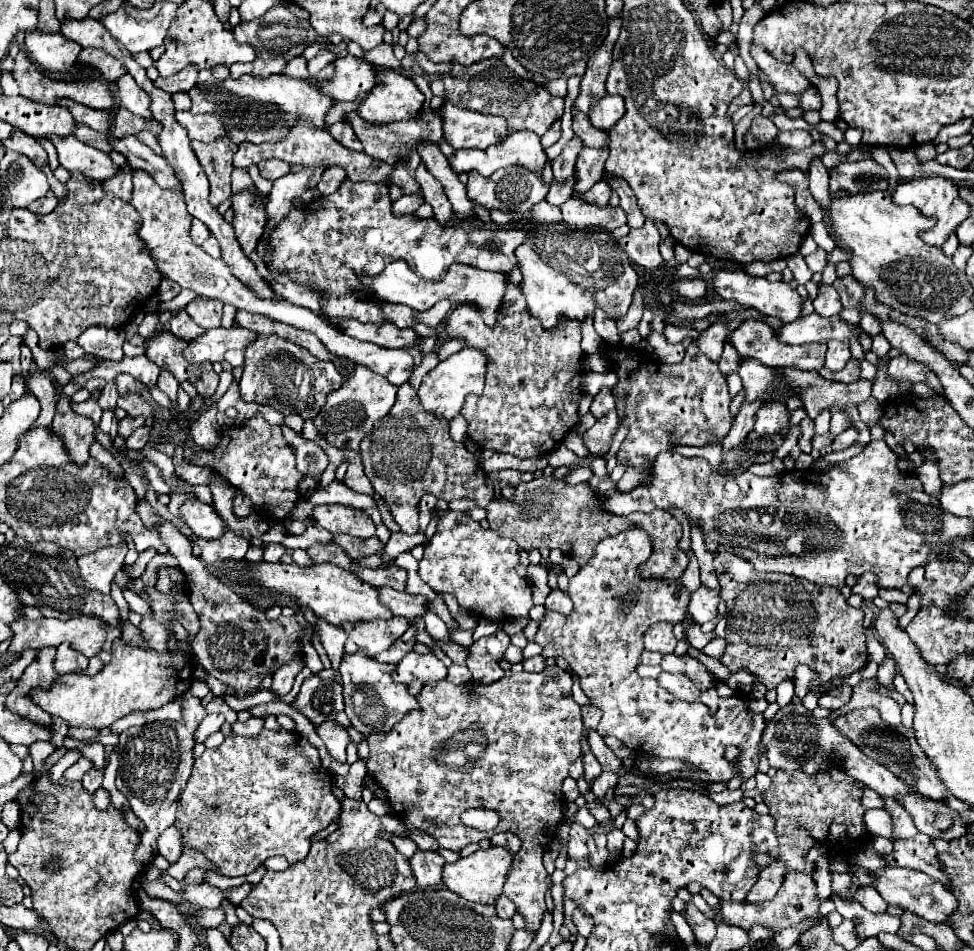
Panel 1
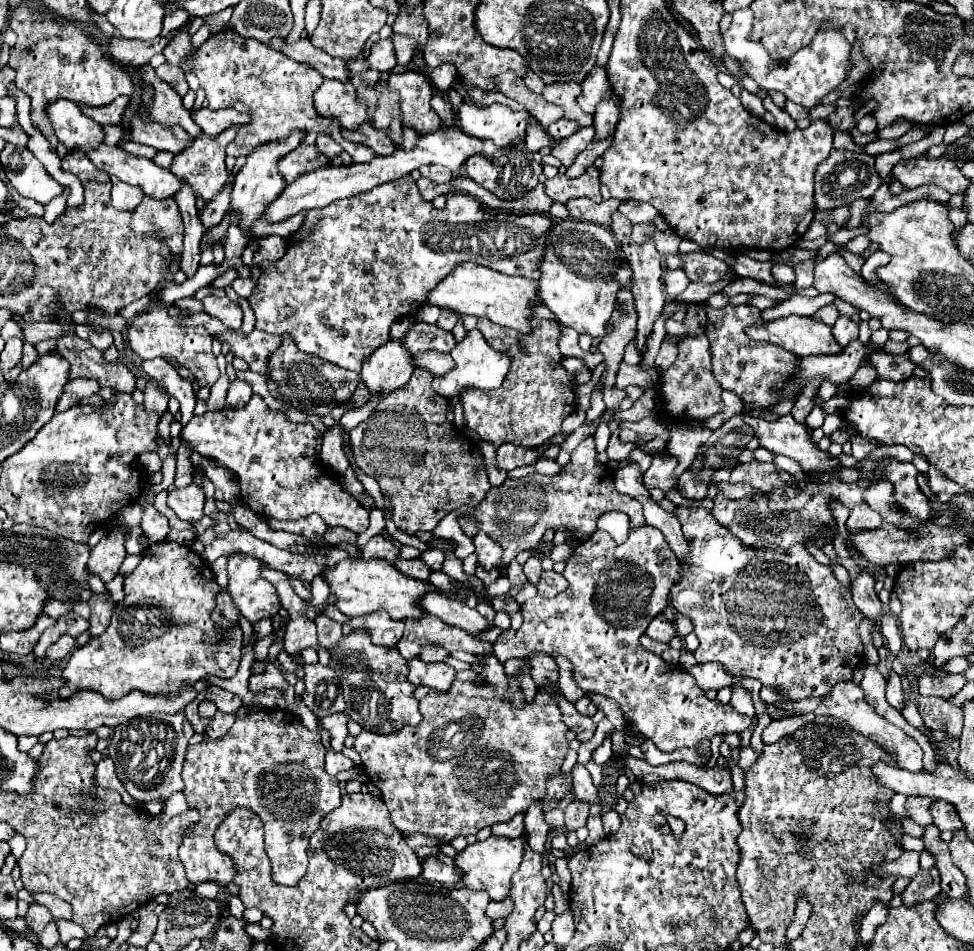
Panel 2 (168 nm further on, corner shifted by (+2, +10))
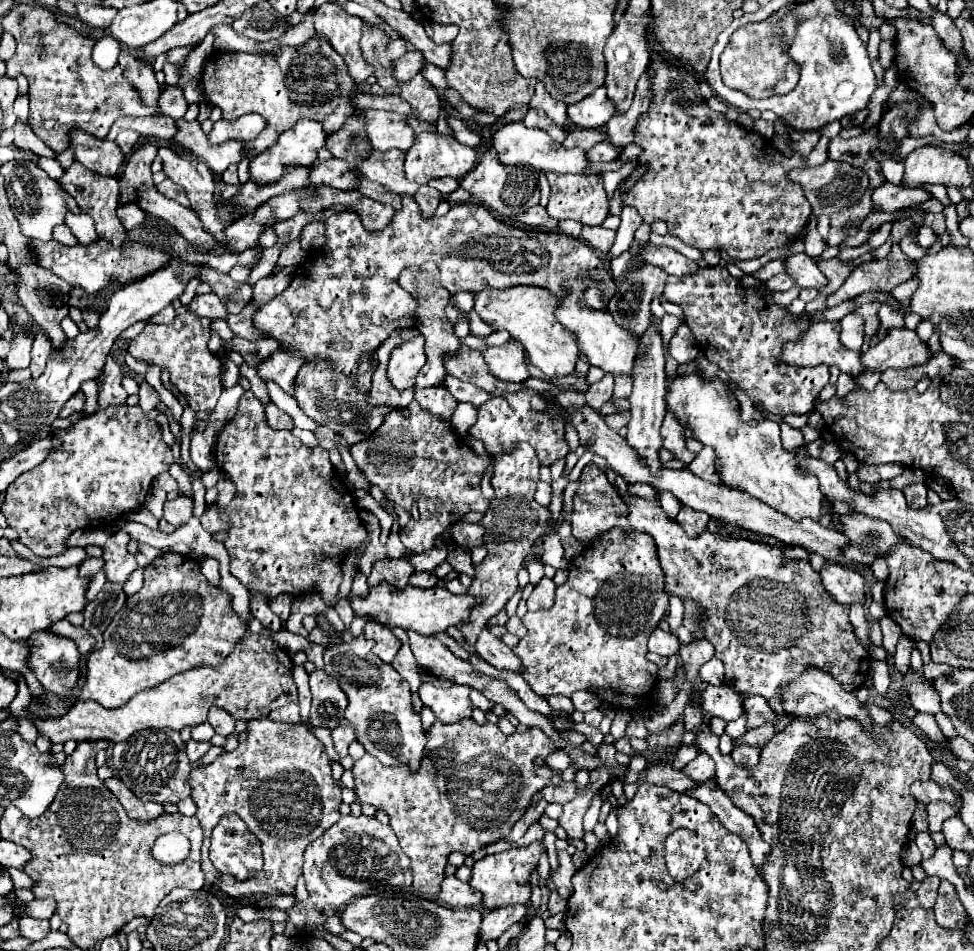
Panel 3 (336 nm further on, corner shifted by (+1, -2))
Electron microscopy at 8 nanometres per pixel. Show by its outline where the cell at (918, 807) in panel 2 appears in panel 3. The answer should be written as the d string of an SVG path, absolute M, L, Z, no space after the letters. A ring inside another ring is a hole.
M929 803L927 805L927 823L929 823L929 833L941 831L941 825L945 819L957 815L957 807L949 803Z

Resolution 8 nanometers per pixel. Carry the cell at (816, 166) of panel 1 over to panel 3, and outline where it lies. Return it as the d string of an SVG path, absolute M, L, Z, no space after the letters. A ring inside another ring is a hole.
M893 327L875 347L861 353L861 365L863 371L885 371L889 367L905 369L921 365L929 357L927 345L919 341L915 331Z

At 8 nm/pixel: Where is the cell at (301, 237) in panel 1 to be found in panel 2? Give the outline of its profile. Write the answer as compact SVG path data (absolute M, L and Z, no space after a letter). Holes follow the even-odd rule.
M410 175L382 183L352 199L340 199L328 207L308 211L304 225L288 241L286 255L276 263L262 263L264 273L258 279L256 291L248 297L256 315L254 327L272 335L290 335L300 351L360 373L364 359L388 341L390 325L416 315L428 301L428 291L432 291L452 267L472 261L506 275L538 279L540 267L536 267L536 263L540 263L540 255L544 255L548 227L552 227L548 215L488 211L488 207L464 193L448 195L446 207L436 209L422 199Z

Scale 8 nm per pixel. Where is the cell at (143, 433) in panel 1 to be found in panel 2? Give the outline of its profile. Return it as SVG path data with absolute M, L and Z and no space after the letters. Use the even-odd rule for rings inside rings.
M146 383L146 389L144 389L144 407L148 411L156 411L158 415L162 415L166 409L168 409L168 399L170 395L158 387L156 383Z

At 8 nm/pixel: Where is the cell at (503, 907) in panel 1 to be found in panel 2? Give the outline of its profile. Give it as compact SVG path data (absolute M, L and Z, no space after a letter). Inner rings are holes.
M506 897L504 901L490 901L490 905L486 907L486 915L490 919L500 919L500 917L508 917L512 911L514 903L510 897Z

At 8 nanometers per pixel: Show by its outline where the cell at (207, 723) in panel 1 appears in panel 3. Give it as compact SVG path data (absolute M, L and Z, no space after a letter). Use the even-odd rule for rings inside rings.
M207 721L191 729L191 737L193 737L195 741L209 741L213 735L215 735L215 729L213 729L211 723L207 723Z

